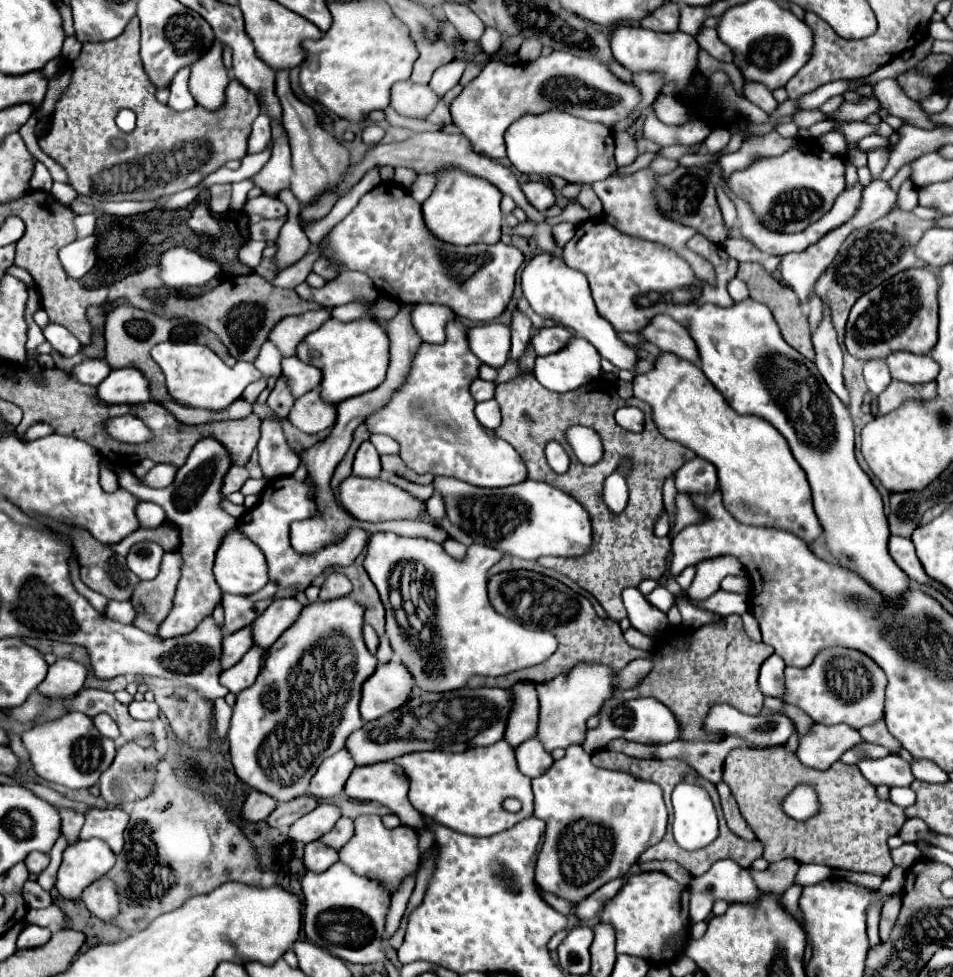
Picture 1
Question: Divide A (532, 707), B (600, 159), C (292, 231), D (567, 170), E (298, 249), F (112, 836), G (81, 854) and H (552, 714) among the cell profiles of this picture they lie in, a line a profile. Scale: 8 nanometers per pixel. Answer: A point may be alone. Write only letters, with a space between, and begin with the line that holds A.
A
B D
C E
F
G
H

